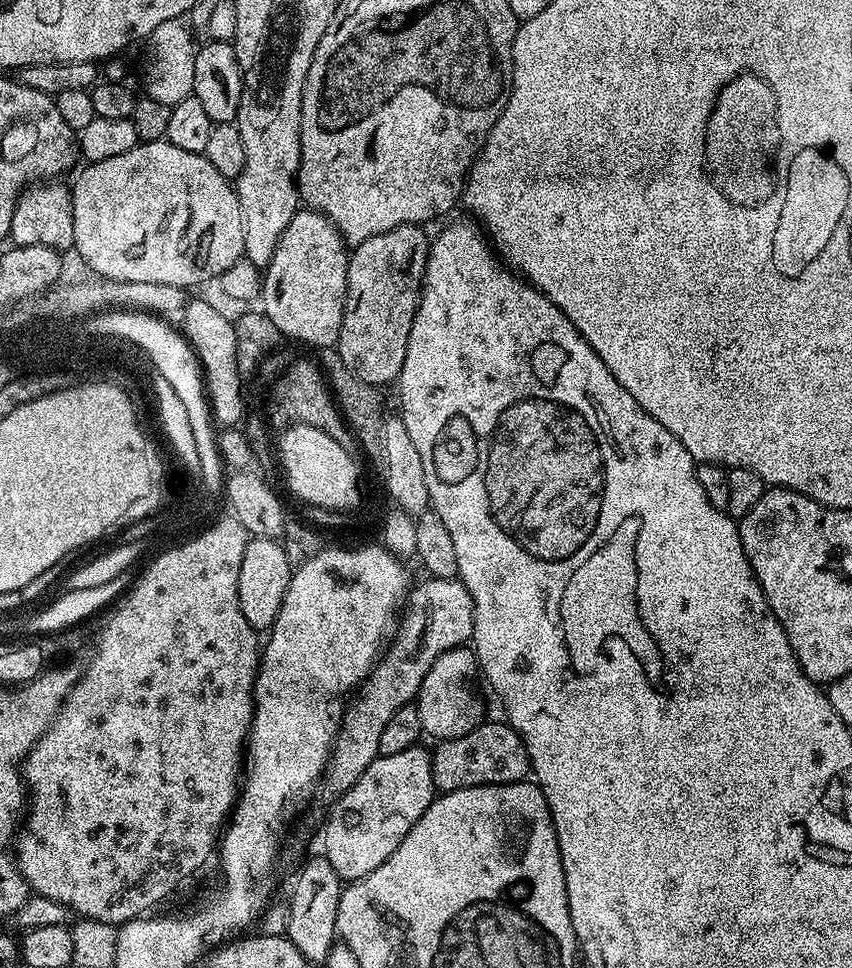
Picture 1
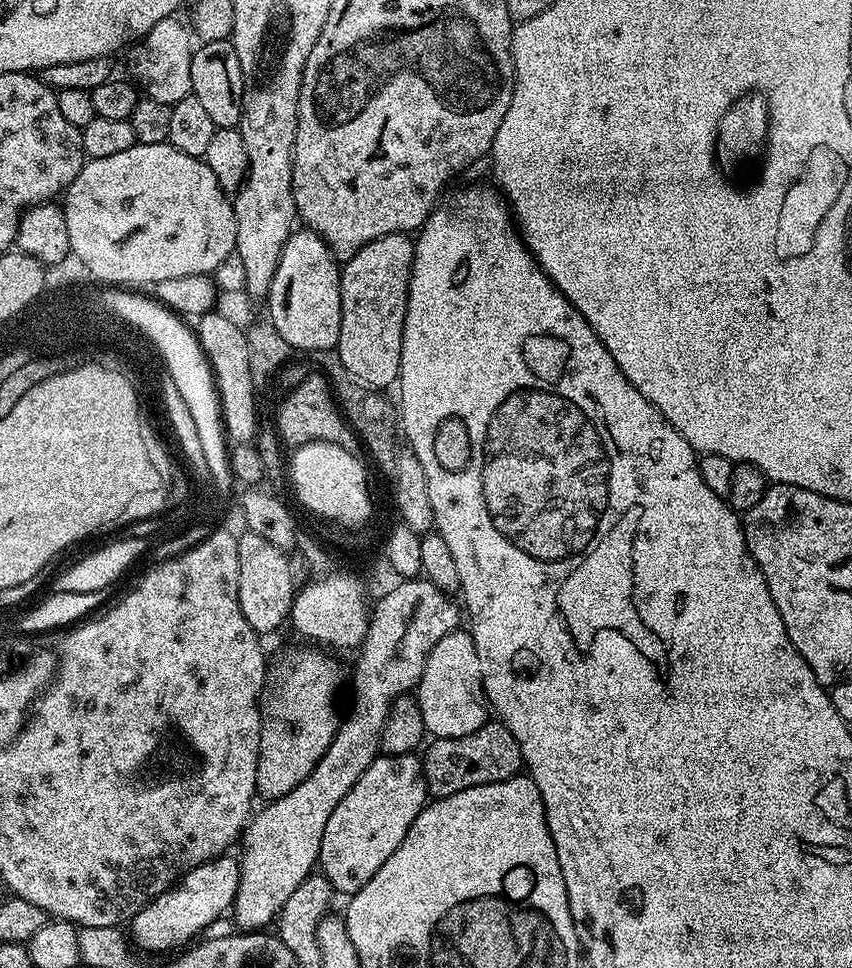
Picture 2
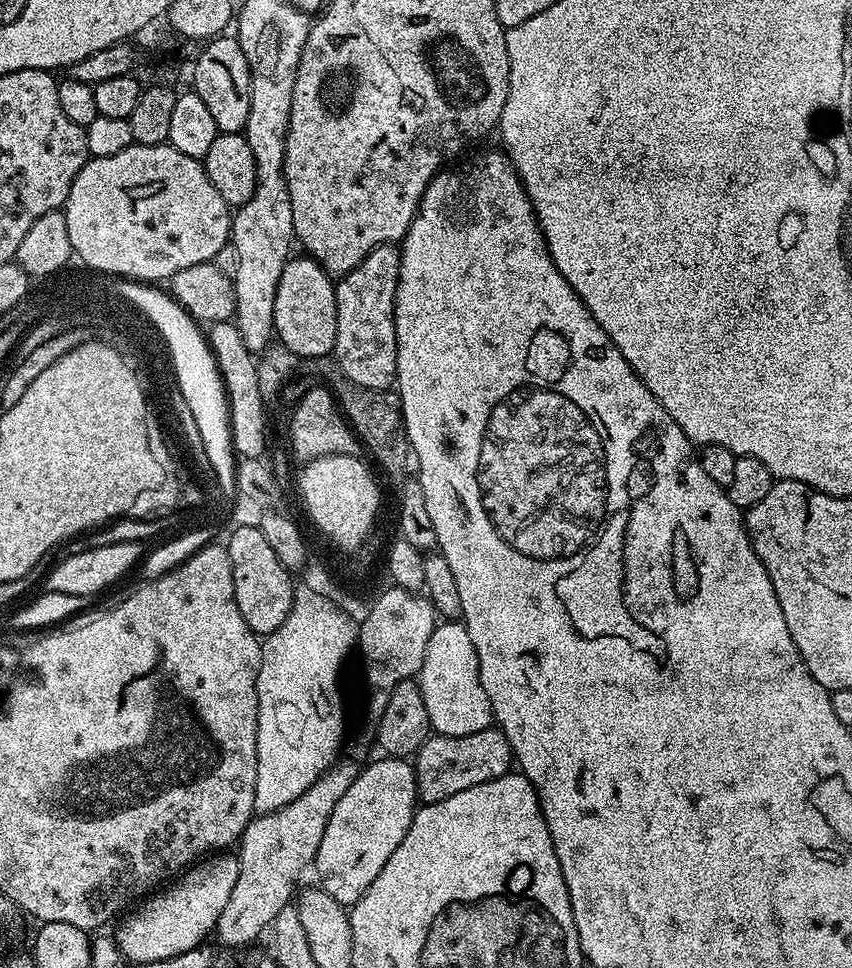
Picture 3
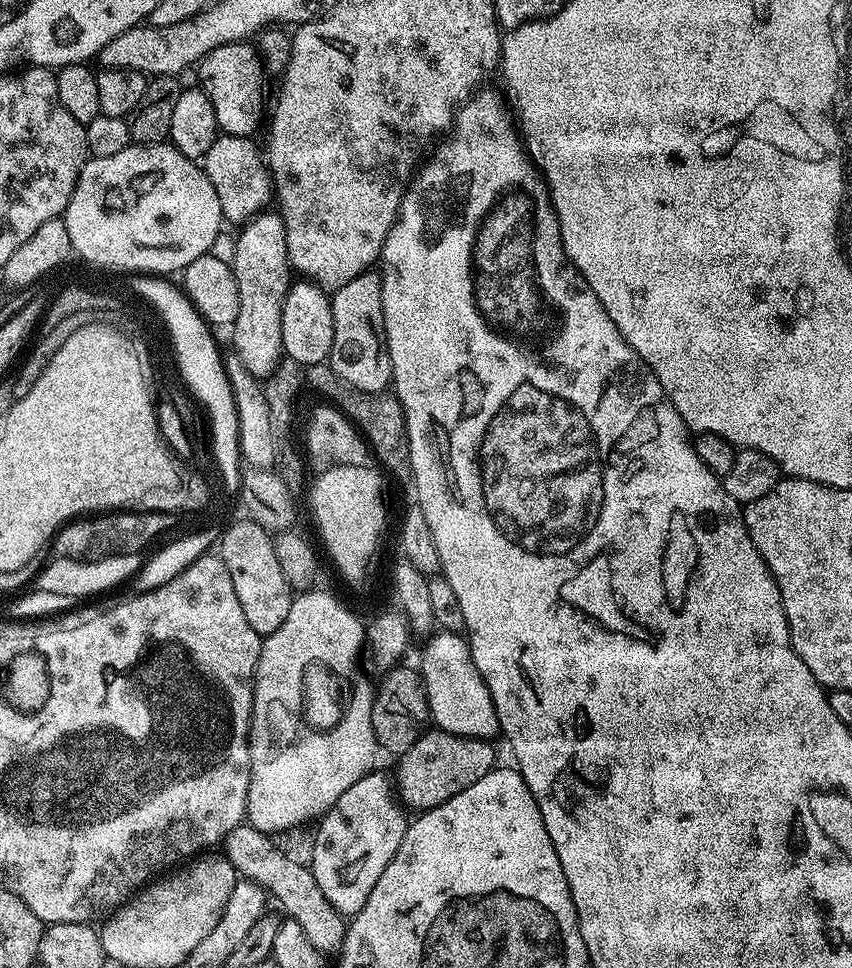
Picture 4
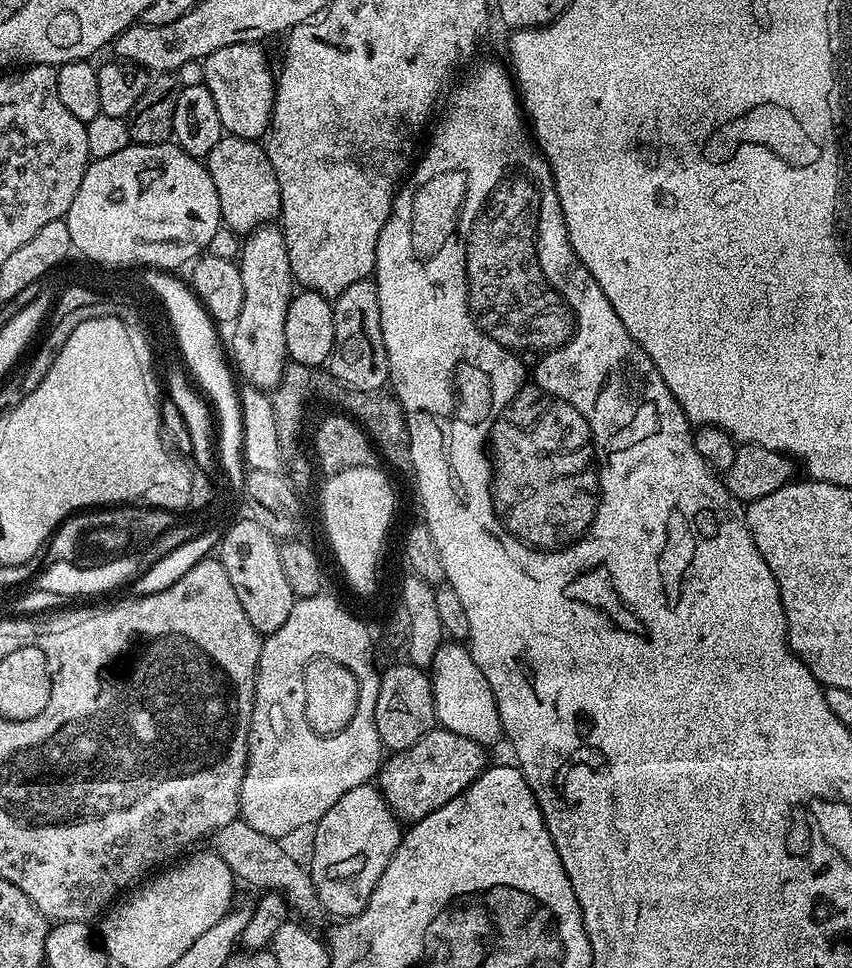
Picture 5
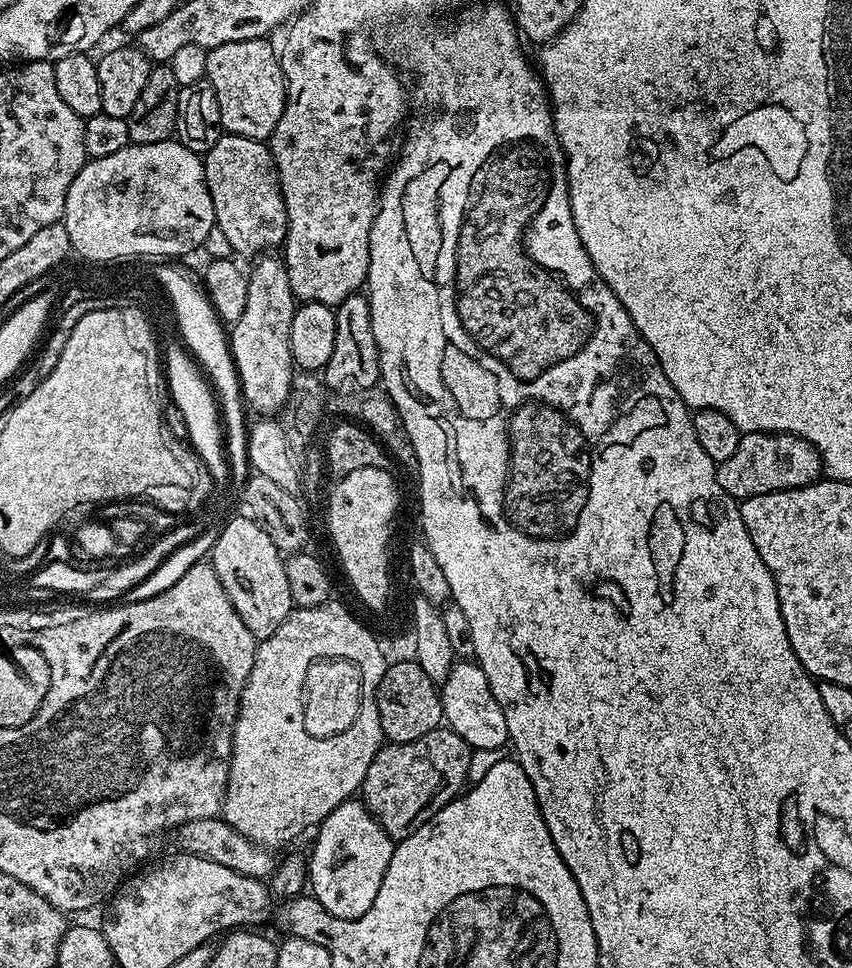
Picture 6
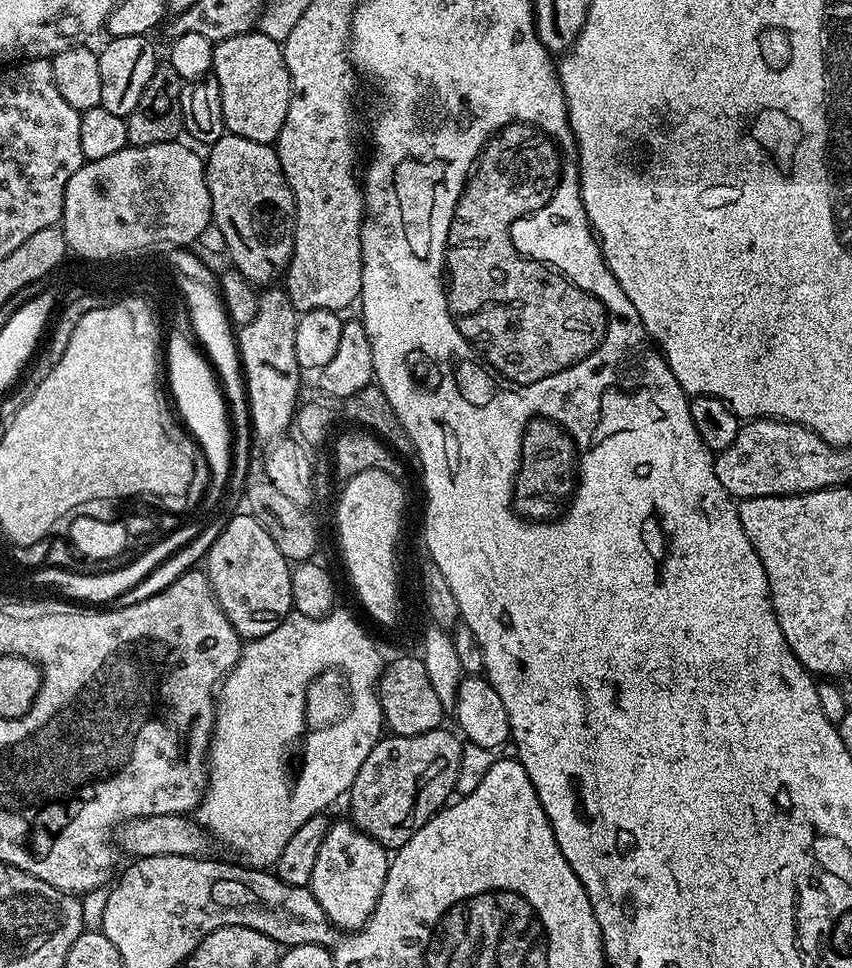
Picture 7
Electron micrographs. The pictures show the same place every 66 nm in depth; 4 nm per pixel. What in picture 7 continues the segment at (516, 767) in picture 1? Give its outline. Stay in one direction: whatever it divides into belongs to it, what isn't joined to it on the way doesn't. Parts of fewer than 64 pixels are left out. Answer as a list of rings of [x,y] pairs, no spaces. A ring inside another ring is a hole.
[[[441,726],[417,736],[388,734],[372,747],[370,754],[366,754],[366,762],[362,762],[362,770],[358,770],[358,778],[354,778],[346,801],[352,811],[351,823],[377,840],[383,848],[395,850],[410,842],[410,838],[430,822],[432,815],[449,803],[451,792],[456,788],[456,779],[460,776],[460,759],[464,756],[465,745],[455,731],[447,732],[446,729]]]

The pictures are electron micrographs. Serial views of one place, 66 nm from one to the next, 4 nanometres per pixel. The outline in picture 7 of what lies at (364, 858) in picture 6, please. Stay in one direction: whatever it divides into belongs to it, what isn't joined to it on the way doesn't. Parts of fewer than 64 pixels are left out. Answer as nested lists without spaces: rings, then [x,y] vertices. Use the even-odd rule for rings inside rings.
[[[333,823],[329,827],[326,838],[322,838],[322,850],[318,850],[318,862],[314,862],[310,887],[318,906],[322,906],[335,928],[358,930],[370,919],[378,906],[389,863],[389,849],[383,848],[355,824]]]

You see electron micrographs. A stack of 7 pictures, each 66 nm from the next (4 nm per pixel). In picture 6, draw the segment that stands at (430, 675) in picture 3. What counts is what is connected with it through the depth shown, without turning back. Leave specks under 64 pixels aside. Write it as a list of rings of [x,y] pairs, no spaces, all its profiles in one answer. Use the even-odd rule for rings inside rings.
[[[472,660],[453,663],[440,688],[440,701],[444,711],[443,723],[473,750],[480,751],[481,748],[484,752],[492,752],[509,743],[506,714],[502,714],[502,706],[498,706],[498,698],[494,698],[494,690],[490,690],[490,682],[479,664]]]

